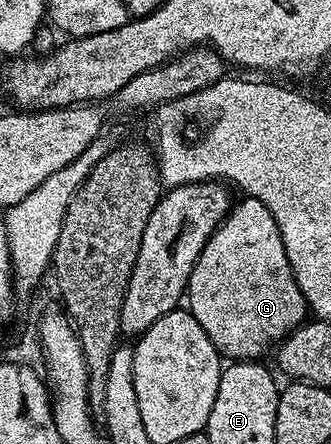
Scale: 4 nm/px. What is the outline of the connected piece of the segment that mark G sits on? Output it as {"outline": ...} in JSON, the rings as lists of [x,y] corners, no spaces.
{"outline":[[[246,196],[232,206],[217,230],[207,239],[195,267],[191,271],[187,290],[187,308],[199,319],[199,327],[207,331],[207,339],[215,343],[217,352],[230,362],[252,361],[285,340],[293,330],[303,324],[307,317],[305,296],[299,291],[299,283],[295,283],[295,275],[291,271],[291,263],[287,263],[287,251],[283,247],[283,235],[279,235],[279,227],[259,203],[259,199]]]}

